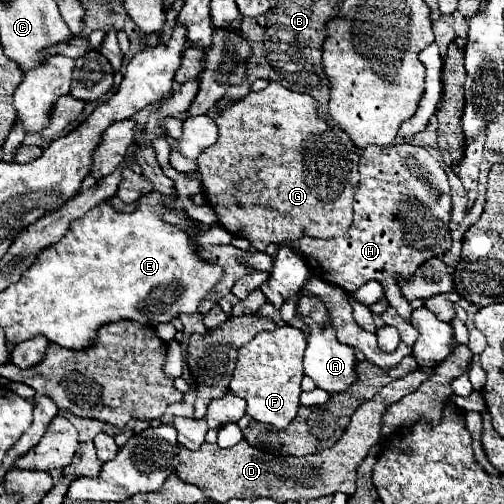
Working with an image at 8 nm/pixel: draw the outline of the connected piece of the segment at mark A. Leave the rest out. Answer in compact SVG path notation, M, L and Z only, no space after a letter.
M302 295L296 301L296 317L300 317L310 331L308 347L304 353L304 373L316 383L316 387L320 387L332 395L350 389L354 385L354 381L358 379L358 371L356 371L358 361L354 355L354 349L338 341L324 301L318 295Z

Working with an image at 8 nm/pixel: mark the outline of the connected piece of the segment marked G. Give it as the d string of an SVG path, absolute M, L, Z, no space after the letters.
M270 83L266 89L250 91L244 99L240 99L232 107L226 107L222 111L222 115L216 119L216 125L218 125L218 141L202 151L202 155L198 159L198 173L204 183L204 197L206 197L208 205L216 211L218 221L224 225L224 229L228 229L236 237L248 239L254 249L266 251L268 243L290 245L292 241L298 241L304 235L332 239L350 227L350 223L352 223L352 197L358 187L358 153L344 131L340 131L336 125L332 125L316 115L316 101L310 95L290 91L278 83Z

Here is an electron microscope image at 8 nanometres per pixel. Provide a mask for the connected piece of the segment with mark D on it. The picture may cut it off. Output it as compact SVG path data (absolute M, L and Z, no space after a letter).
M418 369L402 379L396 379L382 387L382 391L370 399L364 401L352 415L350 425L346 427L344 435L338 439L336 445L332 445L326 451L320 451L316 455L306 457L282 457L282 455L268 455L256 447L250 447L244 439L234 445L232 449L222 449L218 445L204 443L196 451L188 451L186 447L180 447L180 465L176 467L176 475L182 481L194 483L200 487L210 499L216 499L220 503L228 499L256 499L256 497L268 497L278 503L286 501L300 501L300 499L316 499L324 495L334 493L346 493L352 495L356 491L356 467L362 463L366 453L372 445L378 443L380 437L380 419L388 405L400 401L404 395L416 391L420 383L430 379L434 375L432 369Z

